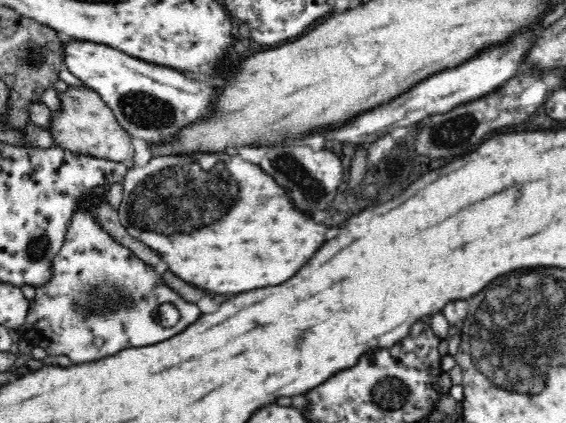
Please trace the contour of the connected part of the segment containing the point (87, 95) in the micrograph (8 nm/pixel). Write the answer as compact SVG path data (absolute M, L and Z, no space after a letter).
M70 86L65 93L58 92L58 94L61 97L63 109L59 113L52 112L52 126L48 128L48 131L52 133L52 137L56 139L56 144L78 155L100 157L119 162L120 164L136 158L130 135L125 128L122 128L122 125L117 121L114 111L102 100L102 97L96 91L88 87L78 88L77 86Z

